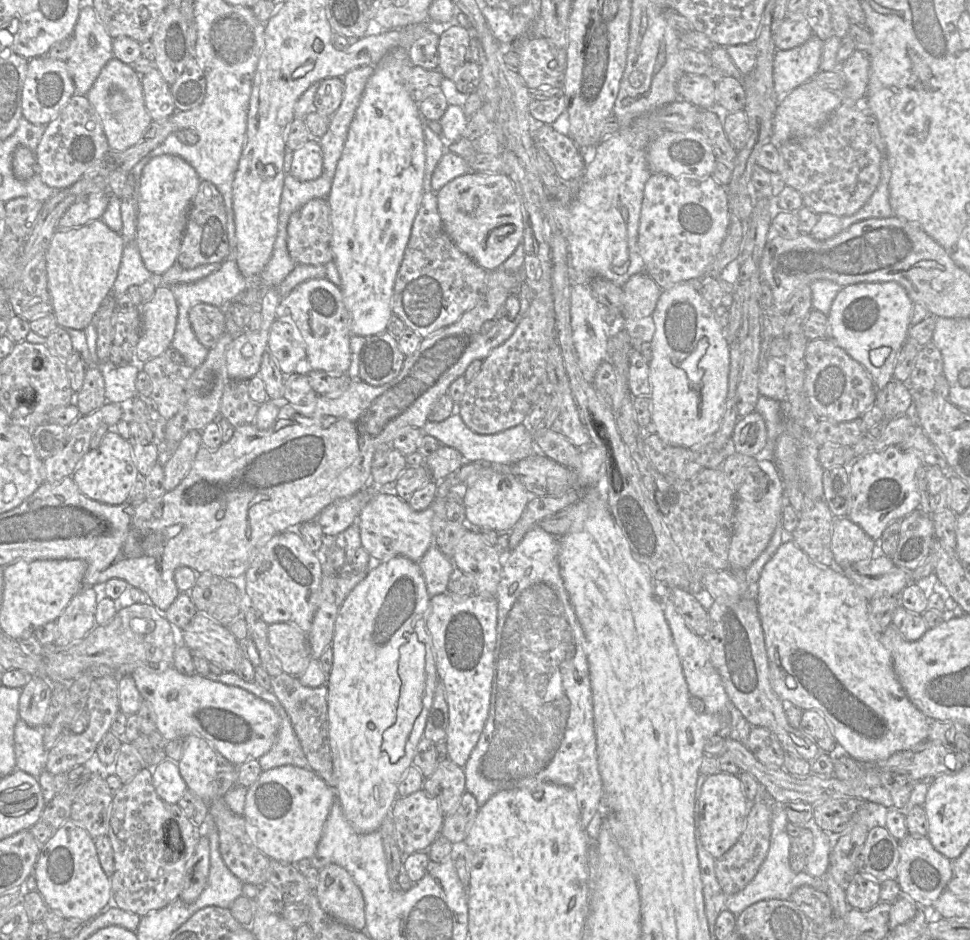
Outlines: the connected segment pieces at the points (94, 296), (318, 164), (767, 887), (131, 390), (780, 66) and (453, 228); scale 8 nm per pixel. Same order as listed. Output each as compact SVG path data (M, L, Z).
M102 220L55 230L45 258L53 314L59 327L84 330L89 326L113 289L124 246L120 233L111 230Z
M310 138L301 147L293 150L290 175L299 181L318 178L323 169L322 148L318 139Z
M771 801L771 835L770 846L767 855L759 867L753 879L739 892L727 896L725 910L730 911L736 918L750 905L763 900L782 899L789 900L794 890L801 886L810 886L815 889L824 890L824 878L814 877L805 871L794 872L790 868L789 853L791 839L787 835L785 827L788 822L784 810L784 804Z
M98 361L98 369L105 382L106 402L123 403L125 400L132 400L137 395L135 383L138 373L143 371L144 363L136 361L126 366L104 368Z
M813 34L809 40L798 47L789 50L776 49L773 59L773 84L779 103L792 90L811 80L820 71L823 44L824 41Z
M469 172L436 192L443 228L456 247L487 271L500 268L524 234L520 198L504 173Z

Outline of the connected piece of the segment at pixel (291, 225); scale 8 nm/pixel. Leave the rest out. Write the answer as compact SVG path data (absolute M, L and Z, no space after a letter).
M315 198L296 210L287 225L287 247L296 264L325 265L333 261L332 225L327 198Z

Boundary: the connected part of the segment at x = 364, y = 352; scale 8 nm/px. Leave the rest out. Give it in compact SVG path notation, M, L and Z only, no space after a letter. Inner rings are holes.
M387 331L366 337L359 354L357 377L372 386L382 386L400 373L404 360L398 339Z

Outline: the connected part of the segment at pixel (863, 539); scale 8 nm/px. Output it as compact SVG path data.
M846 516L833 521L831 549L836 566L867 561L872 558L874 540L855 522Z

